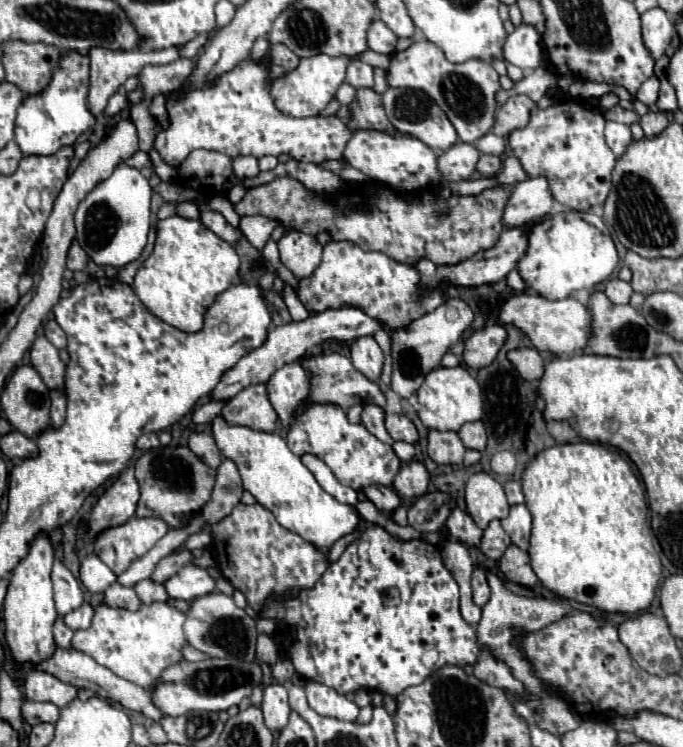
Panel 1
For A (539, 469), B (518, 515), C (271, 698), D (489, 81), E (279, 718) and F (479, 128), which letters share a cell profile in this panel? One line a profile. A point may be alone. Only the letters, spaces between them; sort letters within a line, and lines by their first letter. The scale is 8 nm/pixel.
A
B
C E
D F

